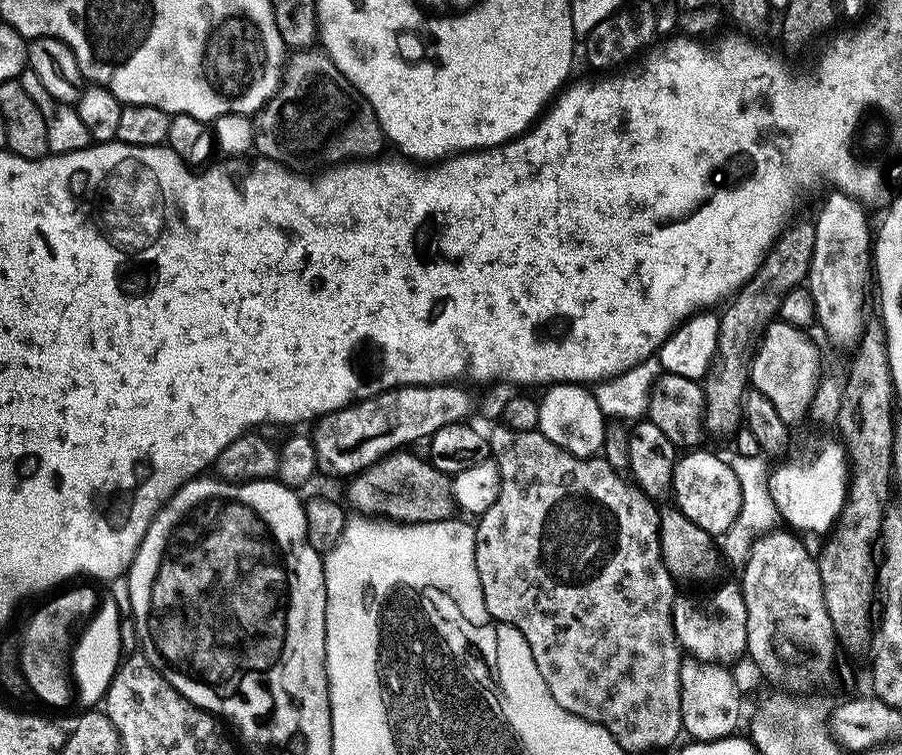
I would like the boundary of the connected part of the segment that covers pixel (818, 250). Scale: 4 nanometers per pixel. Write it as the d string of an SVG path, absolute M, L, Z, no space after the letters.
M832 194L820 217L814 221L814 254L806 281L808 293L814 298L818 328L828 335L830 343L849 350L855 349L864 337L864 307L868 304L868 287L871 289L874 284L874 232L868 229L868 216L864 212L867 211L862 204L843 194Z

